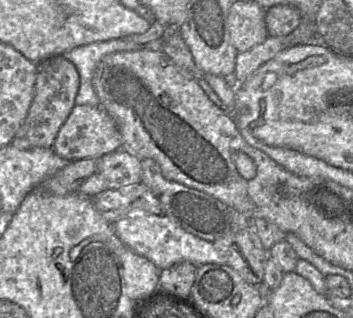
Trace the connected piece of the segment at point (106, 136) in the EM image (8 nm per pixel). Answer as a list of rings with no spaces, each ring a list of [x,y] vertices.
[[[99,104],[97,106],[75,105],[60,128],[52,148],[59,157],[71,162],[84,159],[99,159],[119,150],[122,146],[122,137],[116,123]]]

